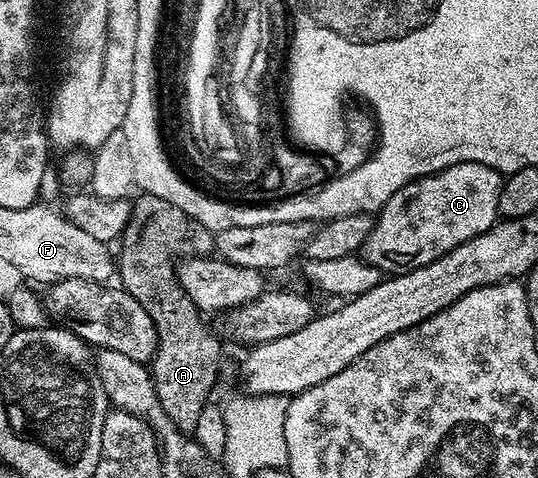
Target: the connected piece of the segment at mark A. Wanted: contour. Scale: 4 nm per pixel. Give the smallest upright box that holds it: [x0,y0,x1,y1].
[119,191,221,435]

